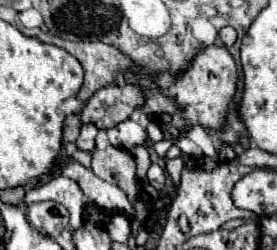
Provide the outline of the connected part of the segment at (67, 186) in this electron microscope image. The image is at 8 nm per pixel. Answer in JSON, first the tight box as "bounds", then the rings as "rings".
{"bounds":[23,175,87,230],"rings":[[[63,175],[53,177],[45,184],[39,184],[31,192],[25,193],[23,202],[29,205],[41,200],[52,200],[67,206],[71,214],[71,228],[77,230],[77,226],[81,226],[87,198],[75,180]]]}

